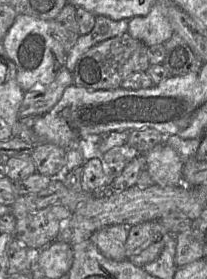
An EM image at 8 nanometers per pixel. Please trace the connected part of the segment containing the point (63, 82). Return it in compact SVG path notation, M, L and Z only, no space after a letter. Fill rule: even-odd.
M64 66L52 83L39 86L35 91L26 91L19 108L19 116L43 115L61 99L64 90L73 85L73 73Z

